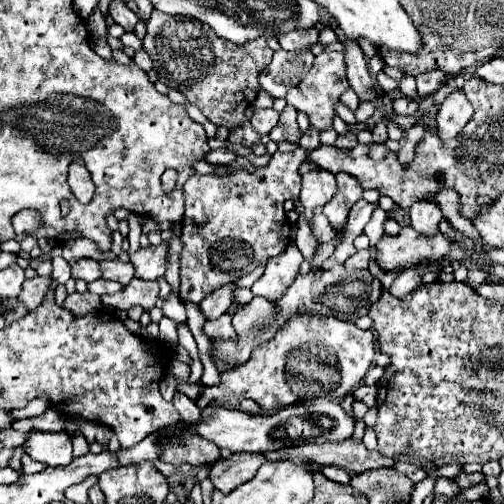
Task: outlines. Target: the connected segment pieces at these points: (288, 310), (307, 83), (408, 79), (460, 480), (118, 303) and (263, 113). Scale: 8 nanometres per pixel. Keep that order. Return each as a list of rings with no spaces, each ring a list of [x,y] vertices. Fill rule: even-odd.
[[[335,263],[331,269],[309,271],[305,275],[299,273],[297,279],[287,287],[287,293],[281,299],[269,301],[265,297],[253,297],[247,305],[239,305],[239,309],[233,315],[233,327],[235,327],[237,337],[233,337],[233,339],[219,337],[213,341],[209,341],[209,337],[205,337],[205,331],[203,331],[205,317],[199,313],[199,305],[183,301],[187,305],[187,323],[189,323],[189,329],[199,345],[201,363],[205,367],[201,383],[203,385],[219,385],[219,371],[217,371],[215,363],[243,365],[249,359],[251,351],[257,345],[271,341],[275,337],[275,333],[279,329],[283,329],[291,317],[311,313],[311,315],[325,315],[325,317],[335,317],[335,319],[343,319],[343,321],[357,321],[357,317],[367,315],[369,307],[375,301],[379,301],[381,291],[383,291],[383,285],[377,277],[373,277],[371,273],[365,273],[365,269],[347,271],[345,263]]]
[[[325,51],[321,55],[315,57],[311,71],[307,73],[307,77],[291,87],[291,91],[287,93],[287,105],[293,105],[297,111],[303,111],[309,115],[309,121],[313,127],[317,127],[319,131],[331,129],[333,127],[333,117],[337,117],[335,105],[339,103],[339,97],[347,91],[349,81],[347,81],[347,65],[345,65],[345,53],[343,51]]]
[[[403,75],[401,81],[399,81],[399,89],[405,97],[411,97],[411,99],[417,99],[417,89],[415,89],[415,77],[411,75]]]
[[[461,473],[459,477],[455,477],[453,481],[459,485],[459,489],[465,489],[465,487],[471,487],[475,483],[481,483],[485,477],[481,473]]]
[[[135,277],[119,293],[101,295],[101,305],[115,309],[131,309],[133,305],[141,305],[145,311],[149,311],[155,305],[157,297],[159,297],[159,287],[155,281],[143,281]]]
[[[269,107],[269,109],[261,109],[261,111],[255,111],[253,117],[251,117],[251,125],[253,125],[253,129],[255,129],[261,137],[269,135],[271,129],[277,125],[277,121],[279,121],[279,115],[277,115],[277,111],[271,109],[271,107]]]

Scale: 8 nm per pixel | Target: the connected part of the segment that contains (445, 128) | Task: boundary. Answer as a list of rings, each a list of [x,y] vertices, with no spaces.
[[[463,91],[451,93],[439,109],[439,115],[435,117],[437,121],[437,135],[441,141],[451,141],[459,135],[459,129],[463,129],[473,115],[471,103],[463,95]]]

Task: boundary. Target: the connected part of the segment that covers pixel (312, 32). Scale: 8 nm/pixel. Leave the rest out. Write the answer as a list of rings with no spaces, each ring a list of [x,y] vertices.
[[[307,29],[303,33],[285,33],[279,37],[279,43],[283,49],[287,51],[307,51],[311,49],[311,45],[315,45],[319,41],[319,31],[317,29]]]

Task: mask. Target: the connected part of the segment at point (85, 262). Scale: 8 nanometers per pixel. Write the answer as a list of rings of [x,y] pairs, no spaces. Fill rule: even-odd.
[[[71,259],[71,271],[73,271],[73,279],[85,279],[87,283],[99,279],[101,273],[101,265],[95,259]]]

